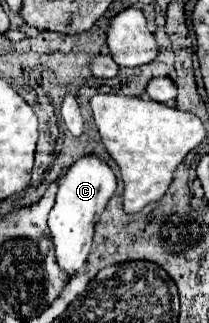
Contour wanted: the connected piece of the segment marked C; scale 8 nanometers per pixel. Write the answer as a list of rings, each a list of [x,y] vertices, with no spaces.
[[[86,154],[78,162],[74,162],[66,178],[60,182],[56,204],[48,216],[48,226],[56,246],[56,260],[60,268],[64,268],[68,274],[78,274],[82,264],[86,262],[94,236],[94,226],[104,212],[108,200],[114,196],[116,186],[118,182],[114,170],[96,154]]]

